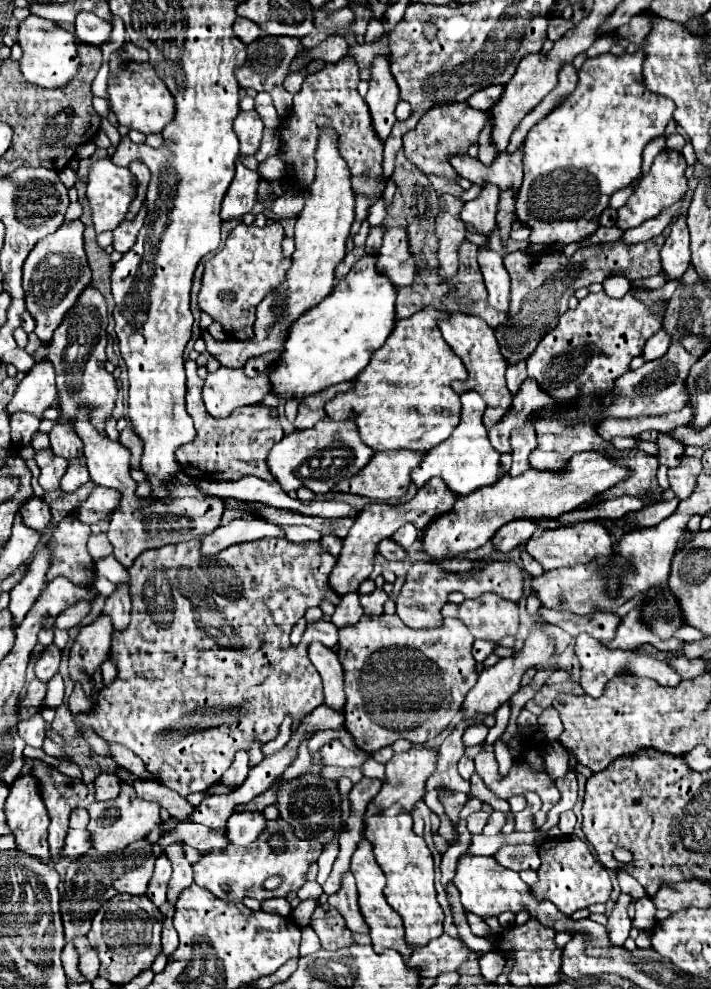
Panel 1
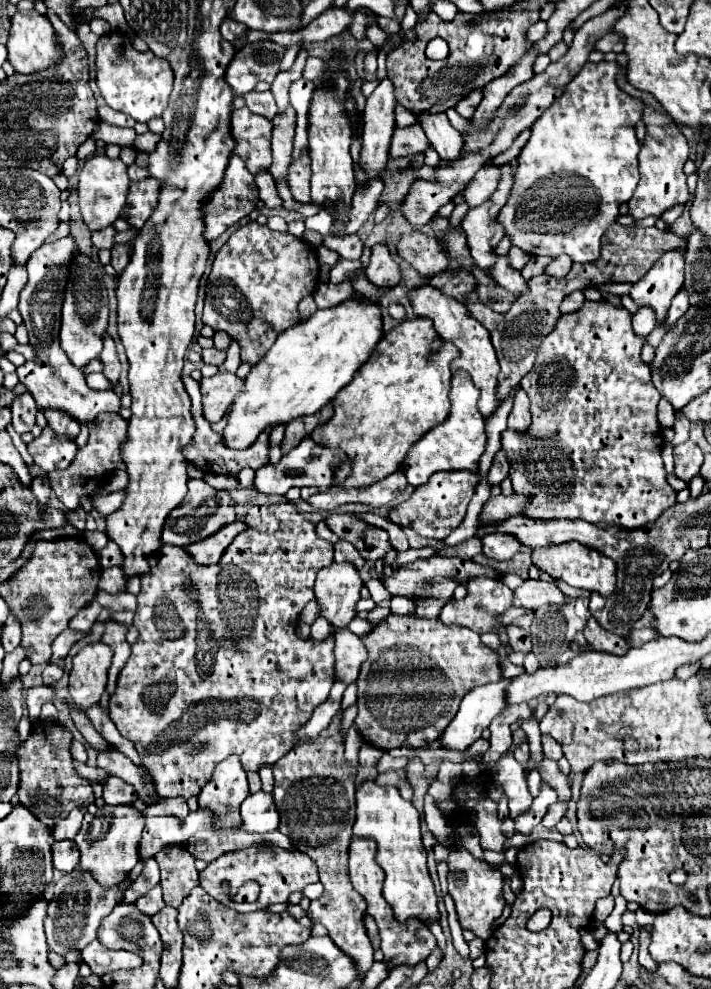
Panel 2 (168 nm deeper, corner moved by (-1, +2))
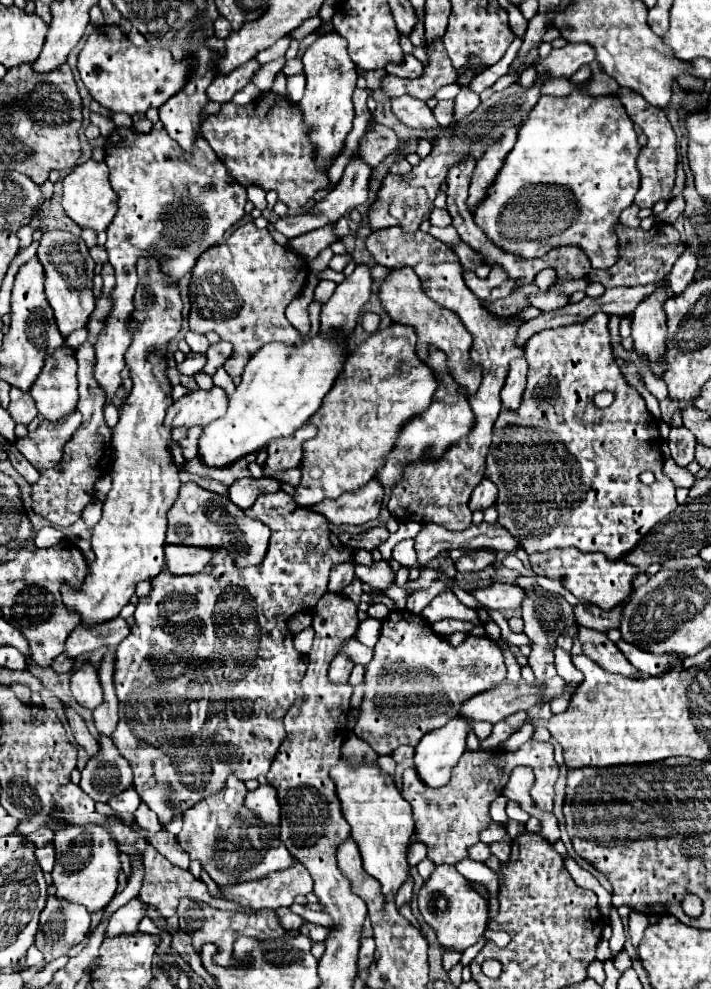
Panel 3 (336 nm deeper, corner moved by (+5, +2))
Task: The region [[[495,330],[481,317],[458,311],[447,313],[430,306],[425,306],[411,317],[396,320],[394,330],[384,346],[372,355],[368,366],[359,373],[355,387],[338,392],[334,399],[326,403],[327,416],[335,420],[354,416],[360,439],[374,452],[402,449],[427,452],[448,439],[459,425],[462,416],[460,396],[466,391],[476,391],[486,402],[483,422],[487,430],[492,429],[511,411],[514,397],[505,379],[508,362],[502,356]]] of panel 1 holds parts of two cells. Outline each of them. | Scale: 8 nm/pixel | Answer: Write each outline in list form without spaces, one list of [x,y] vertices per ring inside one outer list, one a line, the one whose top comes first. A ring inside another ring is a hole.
[[[425,306],[411,317],[396,320],[394,330],[384,346],[372,355],[368,366],[359,373],[355,387],[346,392],[338,392],[334,399],[326,403],[327,416],[335,420],[354,416],[360,439],[372,447],[374,452],[402,449],[427,452],[448,439],[462,416],[461,399],[452,390],[451,383],[466,381],[469,375],[464,362],[452,351],[438,328],[438,323],[446,318],[449,318],[449,313]]]
[[[458,311],[449,313],[449,318],[441,320],[438,328],[452,351],[464,362],[469,375],[466,381],[452,382],[452,390],[459,396],[466,391],[476,391],[476,394],[480,394],[481,399],[486,402],[483,422],[487,430],[492,429],[492,426],[502,421],[508,411],[511,411],[514,397],[514,394],[508,389],[505,379],[508,362],[500,351],[500,345],[495,335],[496,329],[487,325],[481,317]]]

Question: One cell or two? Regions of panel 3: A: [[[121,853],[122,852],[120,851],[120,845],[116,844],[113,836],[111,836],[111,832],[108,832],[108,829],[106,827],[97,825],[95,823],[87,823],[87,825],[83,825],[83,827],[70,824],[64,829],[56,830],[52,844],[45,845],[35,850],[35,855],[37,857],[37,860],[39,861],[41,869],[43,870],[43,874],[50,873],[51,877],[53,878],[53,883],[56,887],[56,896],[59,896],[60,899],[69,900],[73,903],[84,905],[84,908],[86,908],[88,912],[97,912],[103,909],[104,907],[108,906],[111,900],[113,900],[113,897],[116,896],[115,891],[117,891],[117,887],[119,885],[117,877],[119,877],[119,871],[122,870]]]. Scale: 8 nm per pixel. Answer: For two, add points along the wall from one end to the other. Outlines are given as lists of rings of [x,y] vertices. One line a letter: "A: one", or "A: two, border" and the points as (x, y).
A: two, border (53, 843), (55, 859), (51, 873)

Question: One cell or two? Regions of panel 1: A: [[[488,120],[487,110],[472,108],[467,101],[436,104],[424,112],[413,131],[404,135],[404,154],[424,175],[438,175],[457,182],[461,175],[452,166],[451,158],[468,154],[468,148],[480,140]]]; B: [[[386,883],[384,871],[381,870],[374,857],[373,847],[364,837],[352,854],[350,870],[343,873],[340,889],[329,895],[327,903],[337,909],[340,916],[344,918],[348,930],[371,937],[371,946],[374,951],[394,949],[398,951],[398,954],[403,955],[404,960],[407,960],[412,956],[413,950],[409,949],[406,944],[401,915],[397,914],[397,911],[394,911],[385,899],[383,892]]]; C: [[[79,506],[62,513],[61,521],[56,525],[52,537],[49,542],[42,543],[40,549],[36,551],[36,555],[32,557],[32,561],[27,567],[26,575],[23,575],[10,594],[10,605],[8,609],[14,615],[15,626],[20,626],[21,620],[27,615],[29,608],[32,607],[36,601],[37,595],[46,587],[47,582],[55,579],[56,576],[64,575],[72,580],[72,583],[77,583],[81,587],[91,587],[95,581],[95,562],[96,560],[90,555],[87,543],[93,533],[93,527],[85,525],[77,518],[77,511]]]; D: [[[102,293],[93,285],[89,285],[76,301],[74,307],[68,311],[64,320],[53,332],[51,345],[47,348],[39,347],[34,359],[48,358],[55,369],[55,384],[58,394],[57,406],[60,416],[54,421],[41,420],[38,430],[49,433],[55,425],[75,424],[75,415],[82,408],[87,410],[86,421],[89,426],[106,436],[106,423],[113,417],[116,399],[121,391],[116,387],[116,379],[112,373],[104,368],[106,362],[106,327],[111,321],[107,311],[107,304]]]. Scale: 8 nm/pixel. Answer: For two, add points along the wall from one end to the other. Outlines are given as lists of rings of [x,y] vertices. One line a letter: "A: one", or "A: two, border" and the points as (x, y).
A: one
B: two, border (351, 869), (356, 886), (359, 913), (368, 928), (368, 934)
C: two, border (49, 542), (51, 561), (47, 568), (47, 581)
D: one

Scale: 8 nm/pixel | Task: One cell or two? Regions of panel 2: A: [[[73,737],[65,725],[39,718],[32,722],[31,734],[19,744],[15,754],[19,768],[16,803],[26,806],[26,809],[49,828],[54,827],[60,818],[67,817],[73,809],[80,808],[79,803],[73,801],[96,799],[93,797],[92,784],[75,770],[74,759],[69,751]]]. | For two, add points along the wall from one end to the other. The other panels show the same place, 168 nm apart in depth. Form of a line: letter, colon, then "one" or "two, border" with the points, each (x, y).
A: one

